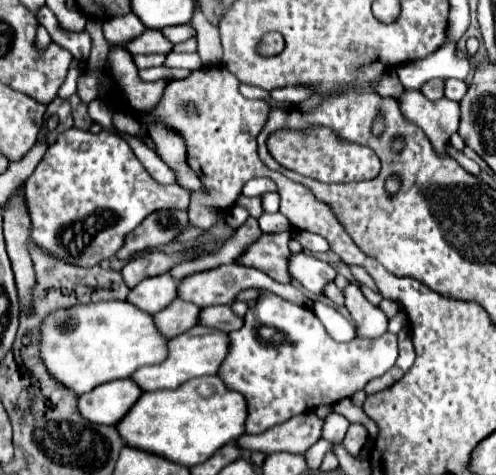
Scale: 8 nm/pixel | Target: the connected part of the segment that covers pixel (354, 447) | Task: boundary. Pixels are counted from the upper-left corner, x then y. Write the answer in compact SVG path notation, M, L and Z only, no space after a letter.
M350 424L348 432L346 432L346 436L344 436L342 446L348 450L350 456L356 458L356 456L360 454L360 450L364 448L366 440L368 440L368 432L366 432L366 428L364 428L362 424Z

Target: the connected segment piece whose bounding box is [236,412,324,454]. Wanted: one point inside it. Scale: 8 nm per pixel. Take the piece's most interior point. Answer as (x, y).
(297, 435)

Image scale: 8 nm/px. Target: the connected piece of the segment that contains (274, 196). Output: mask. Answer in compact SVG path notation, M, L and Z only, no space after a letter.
M277 192L266 193L262 196L262 208L266 213L279 211L280 196Z

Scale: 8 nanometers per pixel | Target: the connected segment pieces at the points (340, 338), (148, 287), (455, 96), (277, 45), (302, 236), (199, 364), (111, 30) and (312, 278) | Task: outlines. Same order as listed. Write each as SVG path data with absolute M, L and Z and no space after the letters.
M314 302L314 314L320 318L320 322L324 324L324 328L328 330L328 334L336 340L336 342L348 342L352 338L356 338L356 326L346 320L334 306L328 306L324 302Z
M170 274L154 276L142 280L136 288L130 290L128 302L136 304L144 312L156 314L158 310L164 310L170 302L174 302L178 296L178 282Z
M449 78L445 83L444 96L448 98L448 100L459 102L462 100L462 98L464 98L464 94L466 94L467 89L468 86L464 81Z
M270 32L270 34L264 34L264 38L260 40L260 44L258 44L258 54L260 54L260 56L274 56L274 54L278 54L282 48L284 48L282 36L276 34L276 32Z
M298 230L294 232L293 237L308 252L326 252L330 248L328 242L322 236L318 236L318 234L313 234L312 232Z
M194 326L192 330L172 338L168 342L168 358L160 364L152 364L152 366L142 366L140 370L136 370L136 374L132 376L138 386L144 392L154 392L154 390L166 390L166 388L178 388L180 384L198 378L198 376L208 376L208 374L216 374L222 360L228 354L228 344L230 338L226 332L218 330L218 328L210 328L210 326Z
M128 12L124 16L116 16L104 22L104 36L110 44L122 44L128 38L136 38L144 32L144 26L140 18L136 18L134 12Z
M298 252L298 254L290 254L288 256L288 272L294 280L298 280L306 290L314 292L314 294L320 294L322 288L334 280L336 276L336 270L314 258L312 254L306 254L306 252Z

